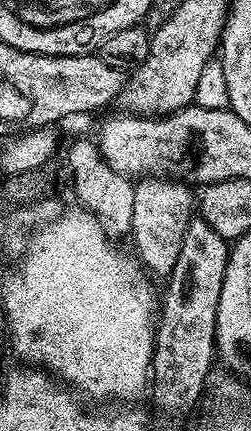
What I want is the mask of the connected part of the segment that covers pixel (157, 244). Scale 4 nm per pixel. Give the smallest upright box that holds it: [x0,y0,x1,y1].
[131,176,195,280]

